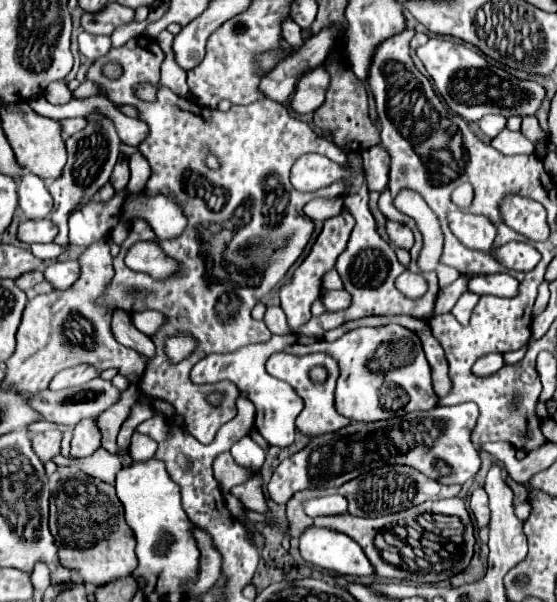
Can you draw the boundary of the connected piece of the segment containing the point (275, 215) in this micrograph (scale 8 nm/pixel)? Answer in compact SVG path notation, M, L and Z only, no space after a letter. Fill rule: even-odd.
M138 36L128 40L122 48L110 48L106 56L92 62L86 80L92 80L110 102L134 106L138 118L148 126L148 136L140 142L140 154L148 160L152 176L142 192L146 192L146 196L170 196L172 200L178 200L178 206L186 212L188 224L182 236L178 236L178 240L160 242L166 256L180 264L180 270L166 280L154 280L150 274L134 272L124 264L124 256L134 242L156 238L144 220L134 220L128 238L120 246L120 254L114 258L116 274L106 286L106 292L96 298L96 304L128 314L158 310L166 316L166 324L150 336L156 346L156 356L146 360L138 390L148 398L160 398L174 404L174 412L184 418L184 430L202 444L210 444L218 428L236 416L240 392L238 386L228 380L194 384L190 380L190 370L206 354L236 352L242 346L266 342L272 336L264 322L250 316L258 302L256 294L268 294L304 252L314 232L314 220L304 214L304 206L314 198L334 198L344 190L342 186L332 184L314 194L300 194L290 184L290 166L304 152L322 154L338 164L346 164L348 158L332 142L316 136L308 124L290 118L286 106L274 100L258 100L248 106L232 106L228 112L216 112L204 110L202 106L176 96L168 88L160 88L154 104L140 102L134 96L134 84L156 84L160 80L162 60L164 54L156 40ZM108 60L120 62L124 68L116 82L110 82L100 74L100 66ZM208 152L218 156L222 164L218 172L204 166L204 156ZM216 230L230 230L232 240L226 242L224 236L216 236ZM222 262L226 262L226 268L220 268ZM210 278L226 278L226 282L210 282ZM180 330L190 332L198 340L198 348L188 360L172 366L162 354L162 344L166 336ZM210 392L224 394L218 408L206 404L206 394Z

